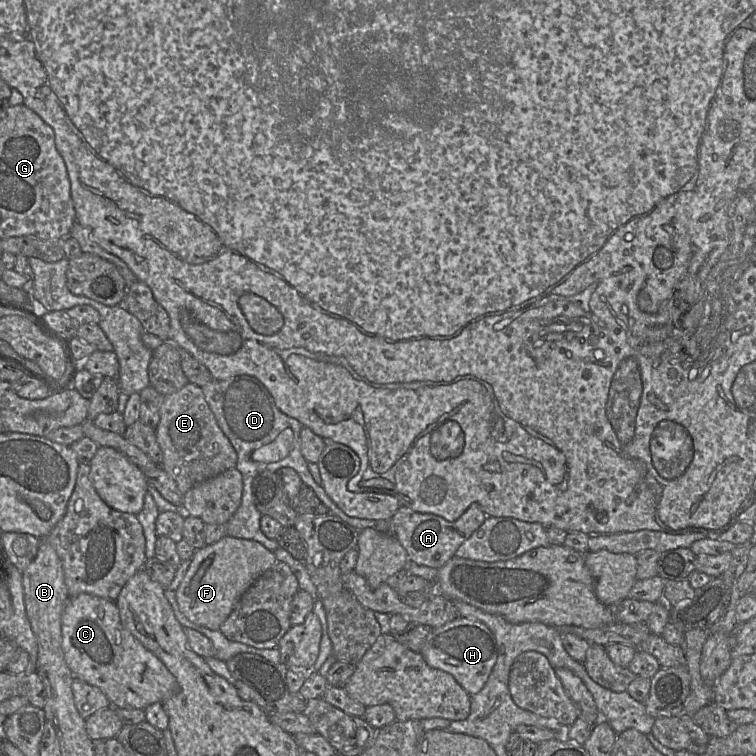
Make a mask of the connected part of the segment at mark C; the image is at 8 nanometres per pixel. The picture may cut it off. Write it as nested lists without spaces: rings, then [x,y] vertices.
[[[87,593],[70,598],[62,618],[62,650],[73,679],[82,680],[103,691],[111,706],[125,709],[146,709],[155,702],[163,703],[178,691],[178,682],[165,664],[147,650],[122,624],[116,602]]]

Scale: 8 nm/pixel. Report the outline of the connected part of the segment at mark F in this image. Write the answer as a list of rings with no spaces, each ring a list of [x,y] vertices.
[[[227,535],[214,544],[195,550],[176,590],[180,611],[195,624],[219,630],[245,591],[277,561],[275,554],[261,543]]]

